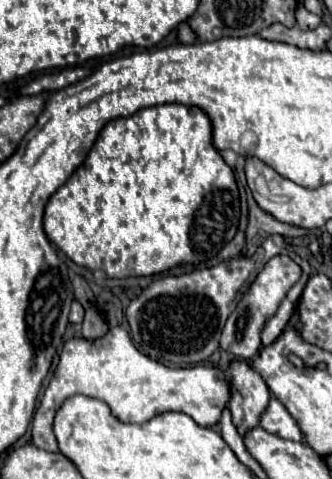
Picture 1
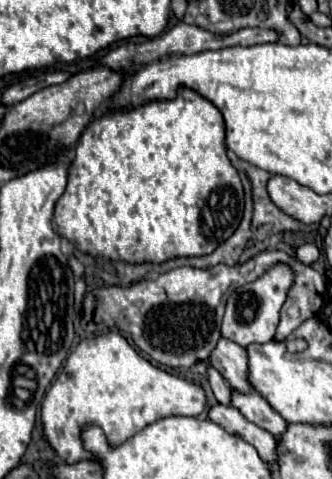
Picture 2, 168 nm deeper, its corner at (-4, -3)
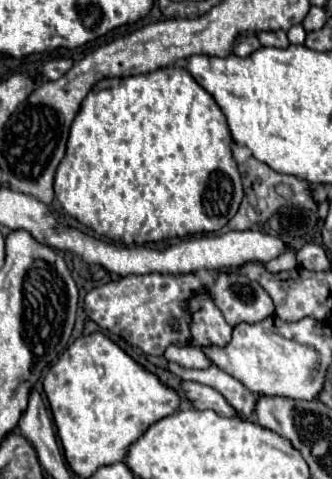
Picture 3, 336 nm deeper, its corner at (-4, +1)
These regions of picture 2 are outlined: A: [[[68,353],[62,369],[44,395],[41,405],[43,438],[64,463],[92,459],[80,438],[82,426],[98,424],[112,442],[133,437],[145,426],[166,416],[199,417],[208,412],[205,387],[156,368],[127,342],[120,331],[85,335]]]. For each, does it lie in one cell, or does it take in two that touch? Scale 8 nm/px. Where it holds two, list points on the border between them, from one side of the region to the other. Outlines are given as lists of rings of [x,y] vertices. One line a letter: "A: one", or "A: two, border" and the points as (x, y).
A: one

